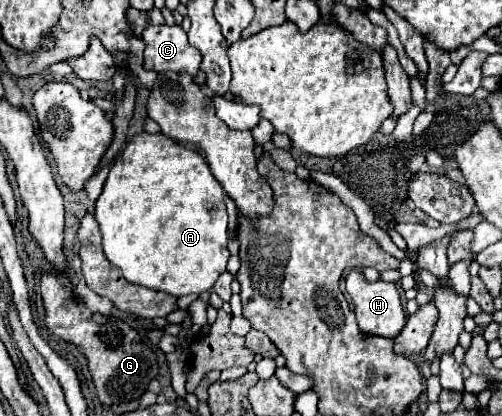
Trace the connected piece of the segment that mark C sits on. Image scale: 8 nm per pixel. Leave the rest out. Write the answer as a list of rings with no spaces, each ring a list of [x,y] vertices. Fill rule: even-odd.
[[[149,26],[141,34],[145,42],[143,68],[155,72],[185,72],[195,76],[201,54],[195,50],[181,26]]]

